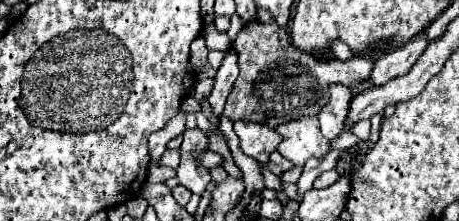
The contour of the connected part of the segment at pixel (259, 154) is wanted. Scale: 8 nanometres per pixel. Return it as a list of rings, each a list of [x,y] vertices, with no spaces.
[[[243,119],[237,121],[233,129],[239,137],[241,151],[267,165],[271,172],[280,178],[283,170],[269,161],[269,153],[277,147],[277,143],[281,141],[281,135],[271,127],[263,127],[261,123],[243,121]]]

